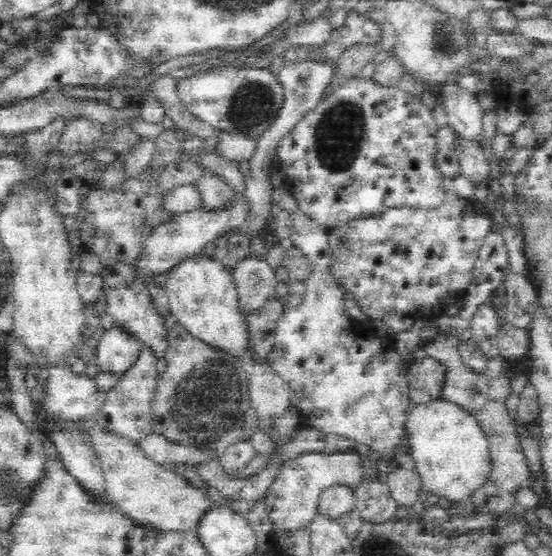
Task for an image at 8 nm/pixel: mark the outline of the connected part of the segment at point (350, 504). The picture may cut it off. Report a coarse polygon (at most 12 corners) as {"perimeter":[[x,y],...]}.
{"perimeter":[[331,483],[318,511],[333,518],[356,508],[350,483]]}

